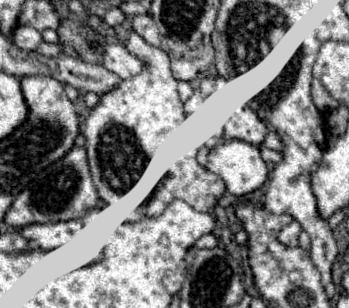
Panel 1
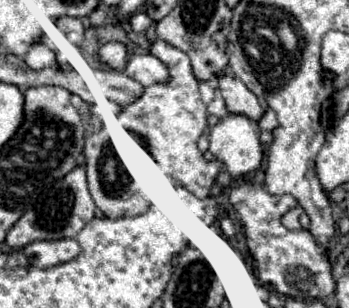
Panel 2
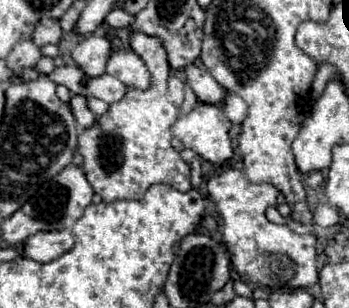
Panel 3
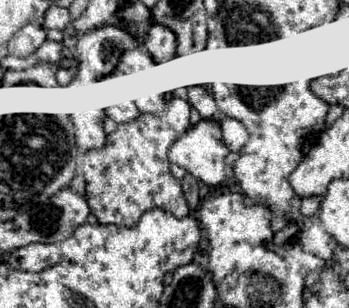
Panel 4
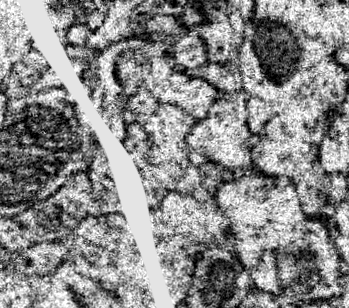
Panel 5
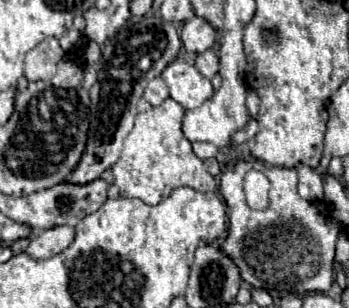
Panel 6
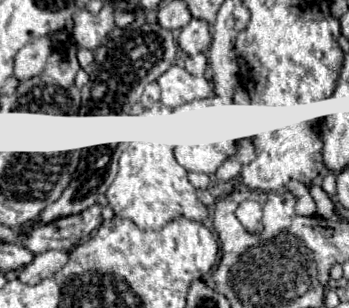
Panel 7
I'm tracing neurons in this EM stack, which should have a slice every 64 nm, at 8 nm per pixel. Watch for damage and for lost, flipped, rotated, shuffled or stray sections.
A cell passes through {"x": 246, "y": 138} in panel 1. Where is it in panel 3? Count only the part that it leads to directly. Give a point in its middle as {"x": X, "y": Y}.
{"x": 202, "y": 83}

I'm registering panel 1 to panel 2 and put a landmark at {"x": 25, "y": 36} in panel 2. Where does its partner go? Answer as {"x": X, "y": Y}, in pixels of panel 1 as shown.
{"x": 13, "y": 17}

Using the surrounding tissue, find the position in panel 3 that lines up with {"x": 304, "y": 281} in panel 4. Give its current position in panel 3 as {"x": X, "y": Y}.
{"x": 317, "y": 251}

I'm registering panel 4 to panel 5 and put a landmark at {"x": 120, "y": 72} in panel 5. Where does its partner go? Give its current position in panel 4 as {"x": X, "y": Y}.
{"x": 103, "y": 58}

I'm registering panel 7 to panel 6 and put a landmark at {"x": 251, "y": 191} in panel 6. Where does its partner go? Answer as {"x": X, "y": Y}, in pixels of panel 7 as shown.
{"x": 246, "y": 220}

